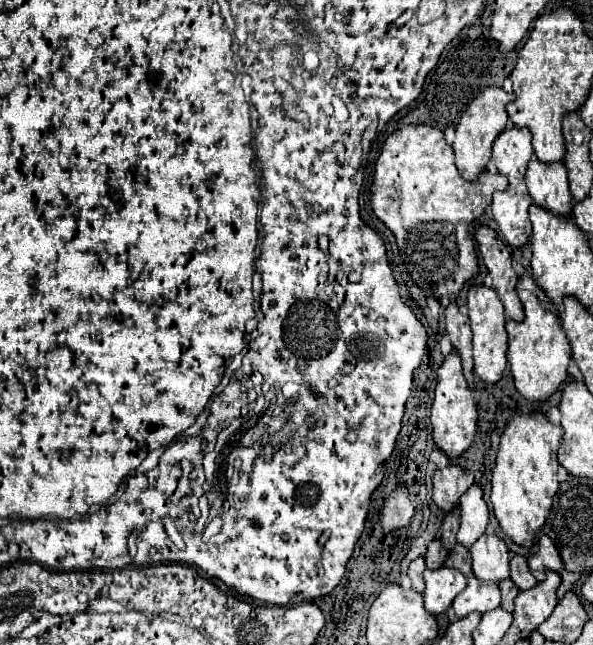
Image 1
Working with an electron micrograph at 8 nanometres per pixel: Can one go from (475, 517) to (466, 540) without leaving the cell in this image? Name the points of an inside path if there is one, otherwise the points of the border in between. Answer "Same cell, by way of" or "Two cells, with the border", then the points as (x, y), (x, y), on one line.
Same cell, by way of (476, 529)

